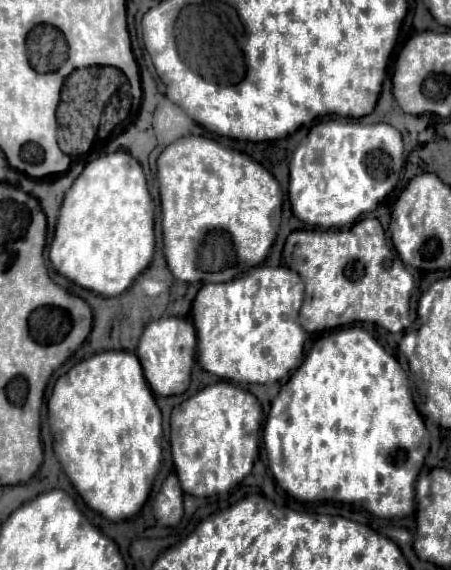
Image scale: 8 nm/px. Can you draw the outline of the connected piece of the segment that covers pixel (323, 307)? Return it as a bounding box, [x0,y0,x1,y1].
[282,219,415,333]

